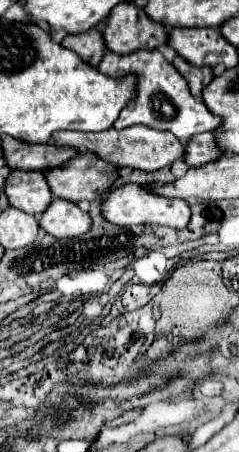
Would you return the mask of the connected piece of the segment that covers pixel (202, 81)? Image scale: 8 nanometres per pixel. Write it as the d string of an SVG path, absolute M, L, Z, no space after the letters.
M180 56L174 58L174 68L186 78L188 86L190 86L190 92L194 98L202 98L202 90L212 82L212 72L208 66L204 68L198 68L198 66L188 66L188 62L184 62Z

